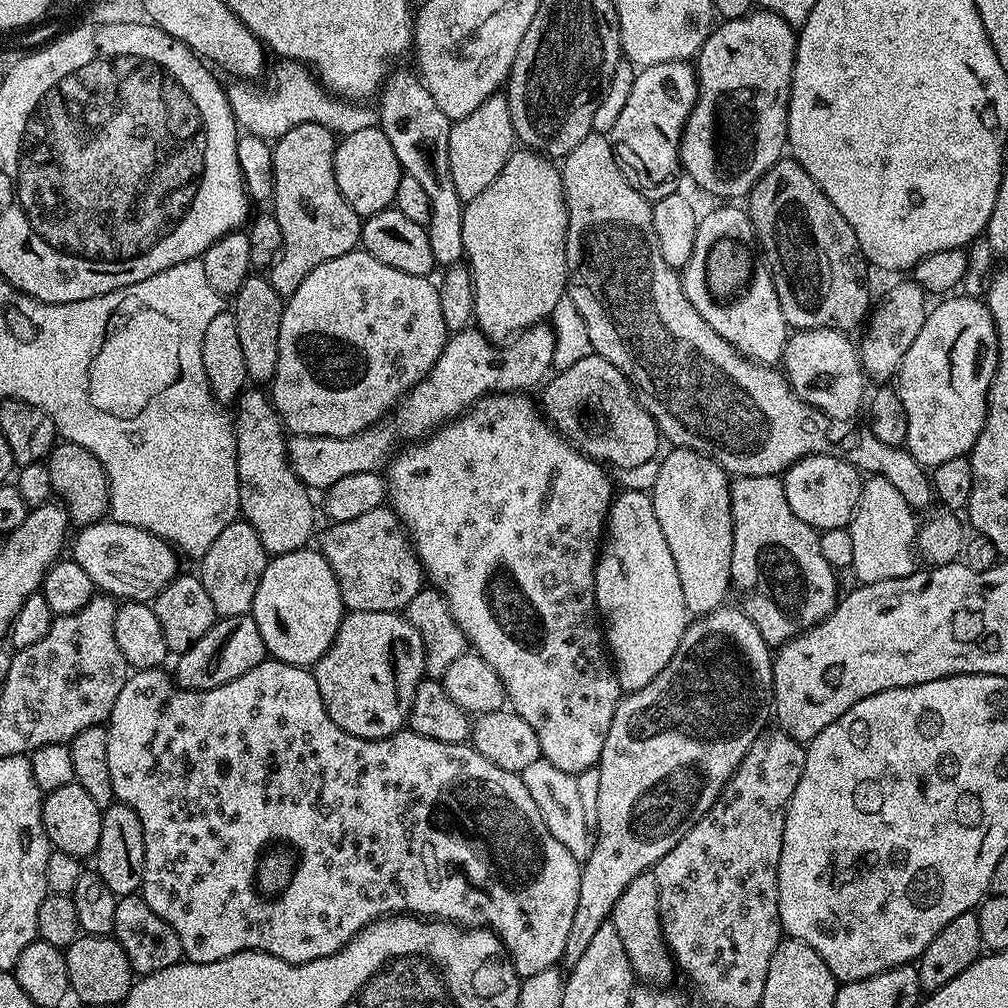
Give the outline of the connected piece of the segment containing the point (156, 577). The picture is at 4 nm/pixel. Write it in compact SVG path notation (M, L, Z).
M105 518L95 524L85 525L77 532L80 533L76 541L70 544L71 559L76 560L86 574L90 574L93 585L101 593L124 602L151 602L178 575L176 549L138 526L126 526L117 520Z

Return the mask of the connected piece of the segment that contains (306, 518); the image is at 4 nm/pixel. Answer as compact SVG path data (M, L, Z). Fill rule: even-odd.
M251 390L245 391L241 395L238 401L238 407L240 407L240 413L235 413L234 416L234 427L236 429L236 465L238 466L238 482L240 483L240 510L243 516L243 519L248 522L250 526L257 531L259 541L262 542L262 546L265 547L265 550L269 557L281 556L282 554L290 554L294 550L305 547L309 543L308 540L312 536L312 531L316 528L316 512L318 516L318 508L312 505L312 500L310 497L310 490L305 486L300 479L295 476L292 472L292 467L288 465L288 458L286 455L286 429L280 419L280 415L276 413L275 408L272 407L271 399L267 395L264 396L263 391L252 390L256 392L251 392Z

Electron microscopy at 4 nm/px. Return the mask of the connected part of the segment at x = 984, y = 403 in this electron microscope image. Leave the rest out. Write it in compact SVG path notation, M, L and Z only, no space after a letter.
M949 295L927 313L918 338L906 351L894 375L894 387L906 410L906 447L925 469L931 470L950 458L968 456L988 416L988 391L996 373L998 338L987 303L972 296Z

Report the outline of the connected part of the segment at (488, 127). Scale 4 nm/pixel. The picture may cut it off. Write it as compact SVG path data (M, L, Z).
M504 94L490 97L478 110L474 110L474 114L466 114L466 118L453 123L450 130L450 174L461 201L478 198L478 194L482 194L482 190L502 174L502 166L506 166L516 143L508 98Z

